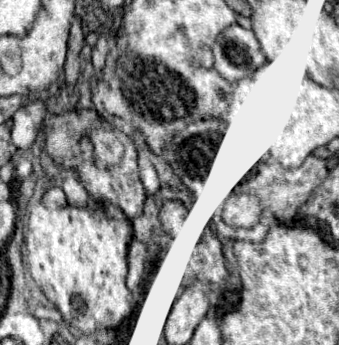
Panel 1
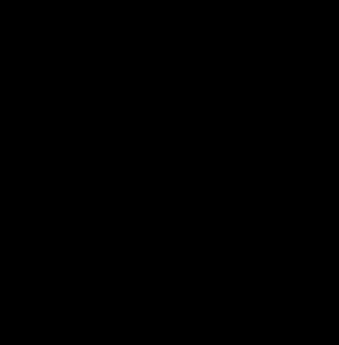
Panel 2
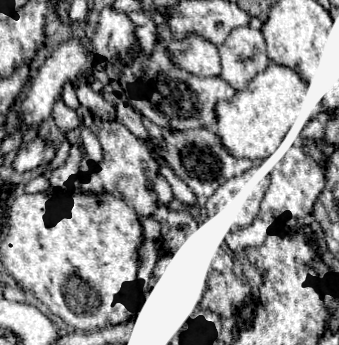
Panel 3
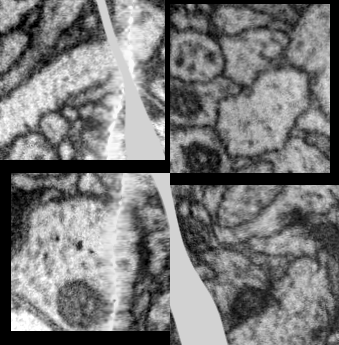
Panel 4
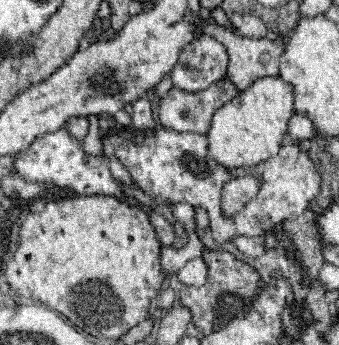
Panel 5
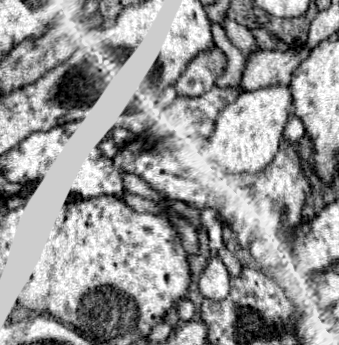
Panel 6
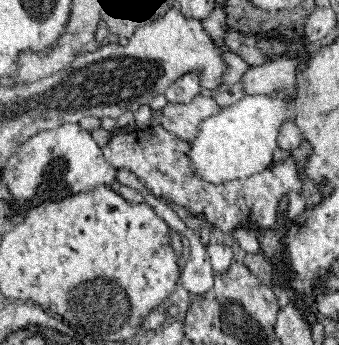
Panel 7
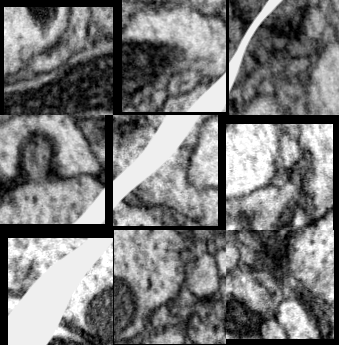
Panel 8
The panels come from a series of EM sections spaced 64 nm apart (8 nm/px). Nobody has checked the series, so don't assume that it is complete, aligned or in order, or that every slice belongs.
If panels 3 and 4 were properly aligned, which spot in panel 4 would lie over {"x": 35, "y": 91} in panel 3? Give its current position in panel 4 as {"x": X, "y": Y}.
{"x": 23, "y": 98}

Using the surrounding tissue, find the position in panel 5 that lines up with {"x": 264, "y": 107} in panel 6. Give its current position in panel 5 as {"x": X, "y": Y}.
{"x": 259, "y": 105}

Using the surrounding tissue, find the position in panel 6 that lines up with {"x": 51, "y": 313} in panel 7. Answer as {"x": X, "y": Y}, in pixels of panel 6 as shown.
{"x": 63, "y": 324}

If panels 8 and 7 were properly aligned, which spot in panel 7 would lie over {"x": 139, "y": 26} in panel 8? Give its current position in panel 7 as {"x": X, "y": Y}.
{"x": 142, "y": 42}

